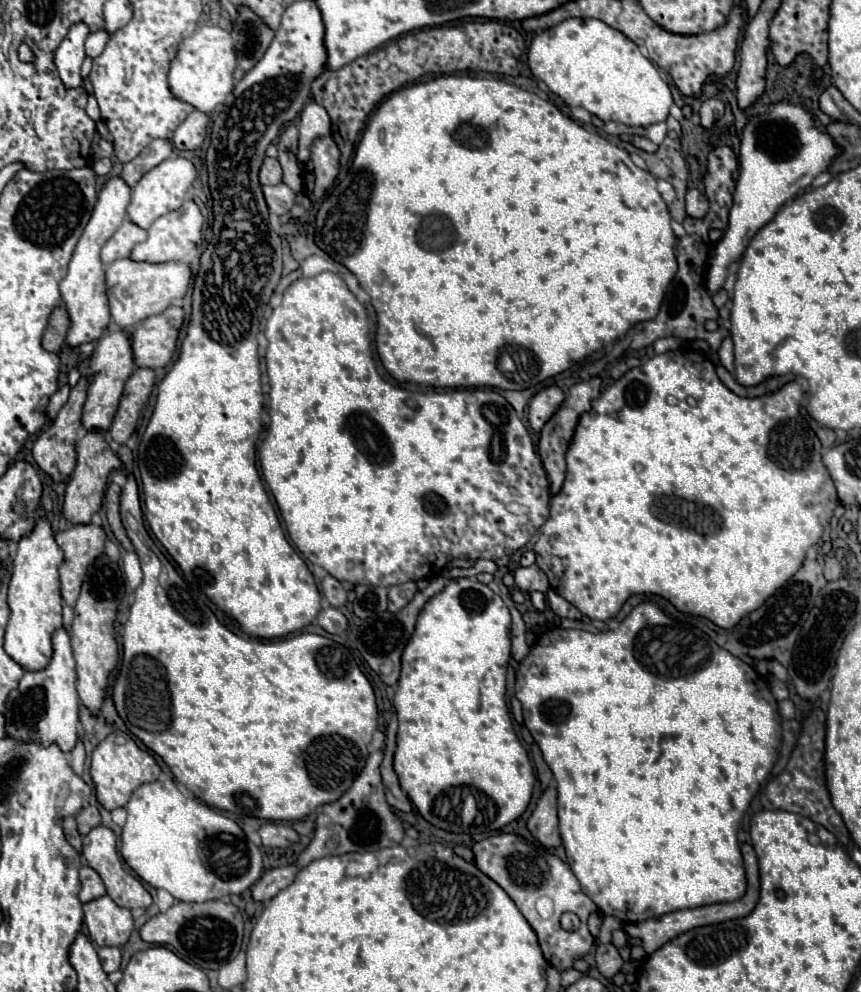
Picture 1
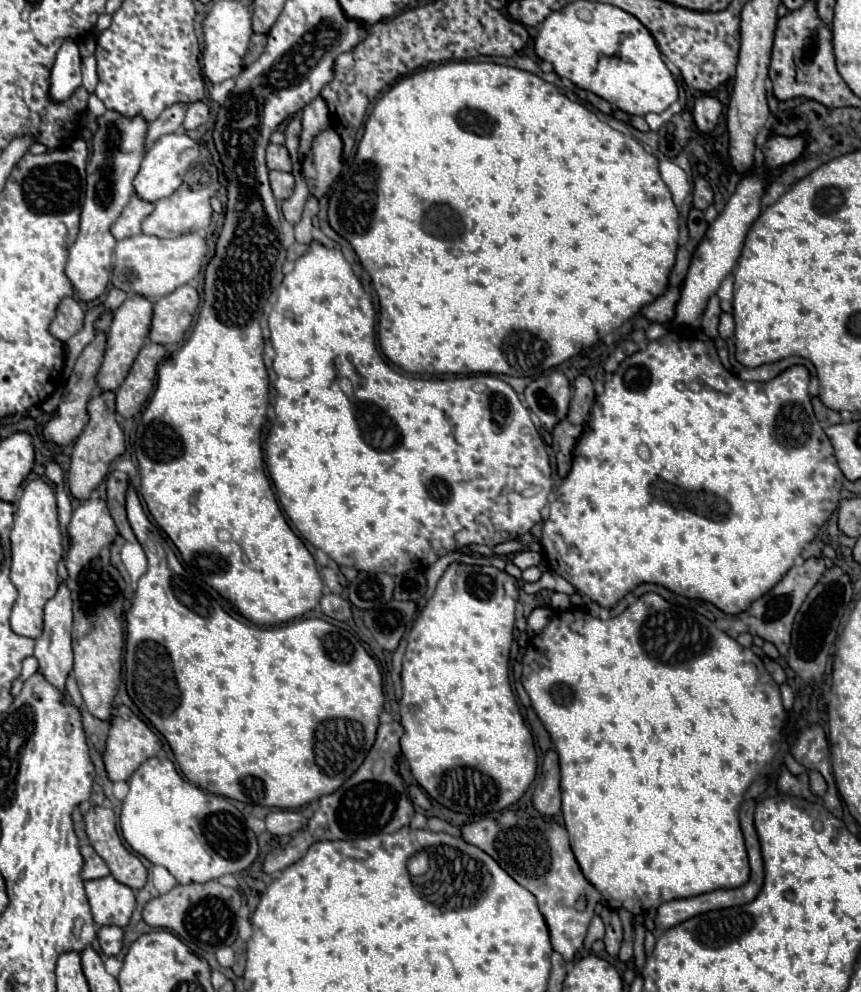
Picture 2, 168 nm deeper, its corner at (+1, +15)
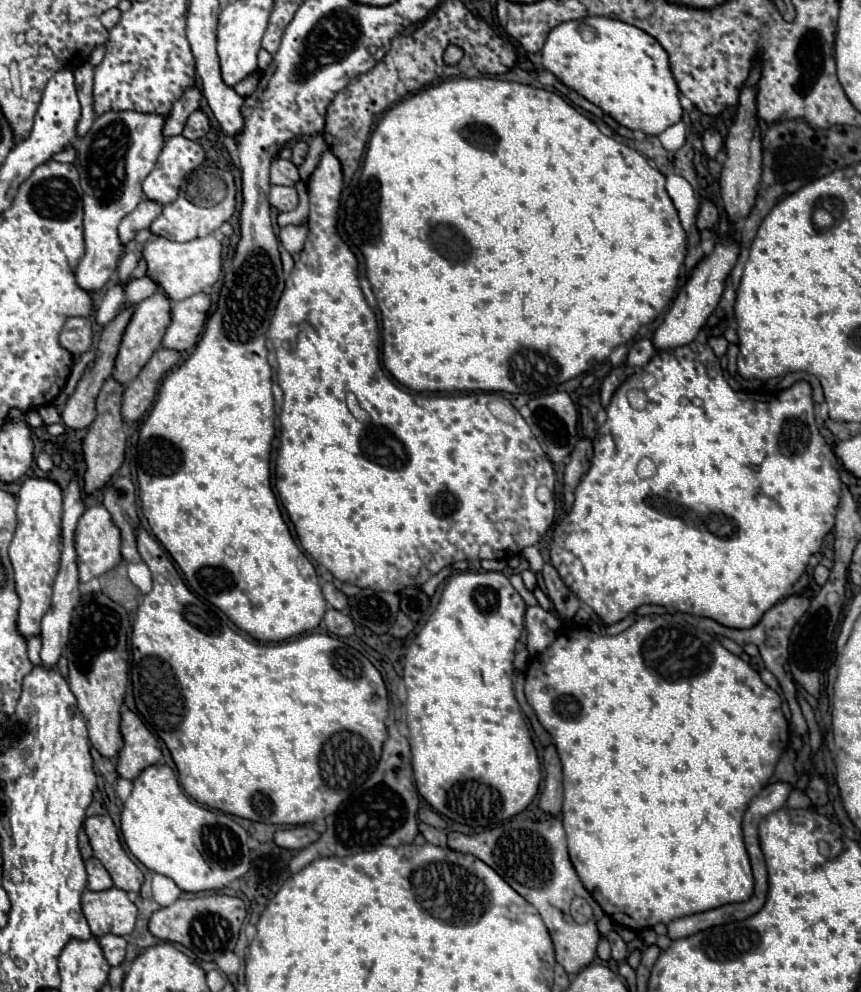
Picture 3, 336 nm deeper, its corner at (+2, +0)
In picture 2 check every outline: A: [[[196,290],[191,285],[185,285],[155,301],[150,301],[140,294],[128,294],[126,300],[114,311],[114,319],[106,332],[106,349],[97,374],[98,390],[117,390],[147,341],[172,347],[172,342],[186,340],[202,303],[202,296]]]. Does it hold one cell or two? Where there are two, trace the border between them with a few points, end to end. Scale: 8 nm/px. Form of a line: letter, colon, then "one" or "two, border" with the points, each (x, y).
A: two, border (153, 301), (148, 333), (149, 340)

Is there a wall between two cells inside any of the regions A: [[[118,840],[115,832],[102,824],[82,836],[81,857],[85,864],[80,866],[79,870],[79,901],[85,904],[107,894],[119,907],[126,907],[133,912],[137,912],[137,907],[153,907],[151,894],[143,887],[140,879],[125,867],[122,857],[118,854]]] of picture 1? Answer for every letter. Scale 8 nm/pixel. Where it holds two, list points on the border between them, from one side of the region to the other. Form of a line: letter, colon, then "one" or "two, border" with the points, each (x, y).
A: two, border (84, 864), (90, 866), (98, 874), (106, 893)

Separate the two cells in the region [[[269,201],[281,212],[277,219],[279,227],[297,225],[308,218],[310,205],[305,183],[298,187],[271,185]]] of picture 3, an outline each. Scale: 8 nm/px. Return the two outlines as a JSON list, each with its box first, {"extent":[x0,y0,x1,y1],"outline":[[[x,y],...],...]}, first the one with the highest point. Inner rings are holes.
[{"extent":[277,183,310,227],"outline":[[[299,183],[298,189],[299,200],[297,207],[293,211],[280,213],[277,219],[279,227],[297,225],[308,218],[310,207],[308,203],[308,189],[306,189],[305,183]]]},{"extent":[269,185,298,212],"outline":[[[271,185],[269,190],[269,201],[271,205],[280,212],[289,212],[296,209],[298,204],[297,186]]]}]

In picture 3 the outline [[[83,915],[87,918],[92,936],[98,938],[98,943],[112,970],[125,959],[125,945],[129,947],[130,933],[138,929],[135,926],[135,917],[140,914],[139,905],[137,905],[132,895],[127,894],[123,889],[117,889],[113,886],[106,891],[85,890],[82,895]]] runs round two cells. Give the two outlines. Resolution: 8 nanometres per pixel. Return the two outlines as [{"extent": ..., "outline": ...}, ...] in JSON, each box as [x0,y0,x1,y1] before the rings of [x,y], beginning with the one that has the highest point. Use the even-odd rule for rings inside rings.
[{"extent":[82,886,140,938],"outline":[[[115,886],[106,891],[85,890],[82,910],[95,938],[109,933],[128,938],[131,932],[138,929],[135,917],[140,914],[139,905],[132,895]]]},{"extent":[98,933,129,970],"outline":[[[109,933],[98,938],[98,943],[112,970],[125,959],[125,945],[129,947],[129,939]]]}]

